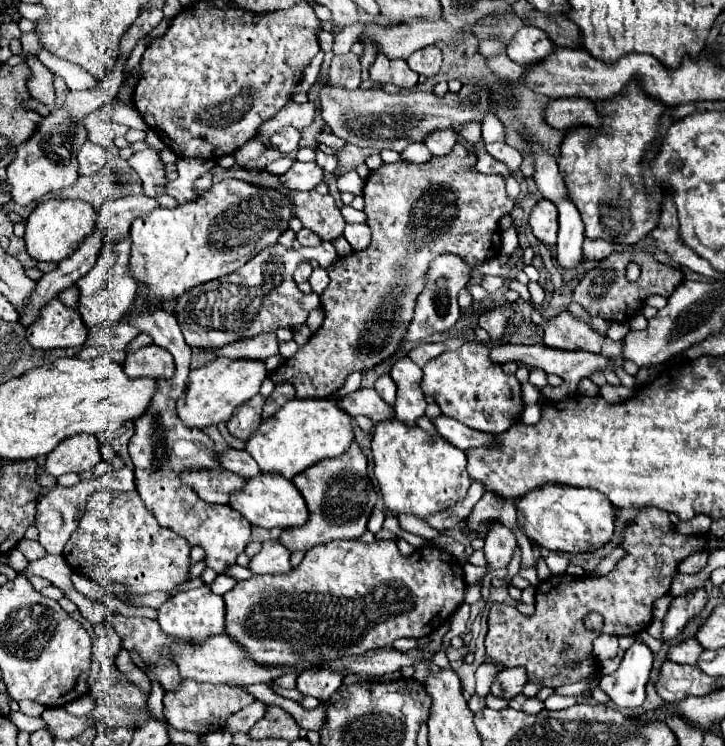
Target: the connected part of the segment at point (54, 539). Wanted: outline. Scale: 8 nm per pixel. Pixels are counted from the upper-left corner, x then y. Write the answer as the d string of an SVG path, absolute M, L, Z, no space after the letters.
M129 467L111 471L103 477L91 477L85 479L73 487L61 487L57 485L53 491L49 491L47 495L41 497L39 505L37 505L37 513L35 515L35 527L39 529L39 543L51 553L51 555L61 555L65 543L69 541L71 533L77 529L77 523L81 519L81 511L85 511L85 503L89 499L89 495L93 495L95 491L101 489L119 489L119 491L133 491L135 489L135 475Z

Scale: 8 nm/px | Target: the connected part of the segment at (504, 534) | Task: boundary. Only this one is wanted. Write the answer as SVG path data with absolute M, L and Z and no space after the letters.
M489 521L489 531L485 537L485 547L483 547L487 555L487 567L489 569L507 567L515 547L517 547L517 541L511 529L501 525L499 521Z

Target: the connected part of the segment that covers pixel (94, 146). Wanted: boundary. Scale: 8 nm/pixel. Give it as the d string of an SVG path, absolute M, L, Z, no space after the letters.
M87 139L87 143L79 151L79 173L81 175L95 175L101 167L105 167L109 161L107 149L103 149L99 143L93 143Z

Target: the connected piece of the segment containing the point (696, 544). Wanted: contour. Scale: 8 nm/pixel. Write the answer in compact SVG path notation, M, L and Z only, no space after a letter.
M645 507L639 509L637 517L631 519L623 533L621 533L621 547L625 549L625 555L617 561L617 567L603 575L603 577L571 577L571 575L553 575L539 583L535 593L535 613L531 617L521 615L515 607L499 605L495 603L489 613L489 633L485 637L487 655L493 659L493 663L501 667L525 667L529 675L529 683L537 683L541 687L559 687L567 683L577 683L581 679L589 679L599 671L597 659L593 655L593 641L599 635L599 631L587 631L581 623L581 619L589 611L597 611L603 615L605 625L601 633L607 635L637 635L643 629L649 627L653 619L653 603L667 595L671 589L671 581L677 575L679 563L693 555L709 549L709 537L705 533L701 535L681 535L675 531L675 525L669 521L669 513L661 511L657 507Z

